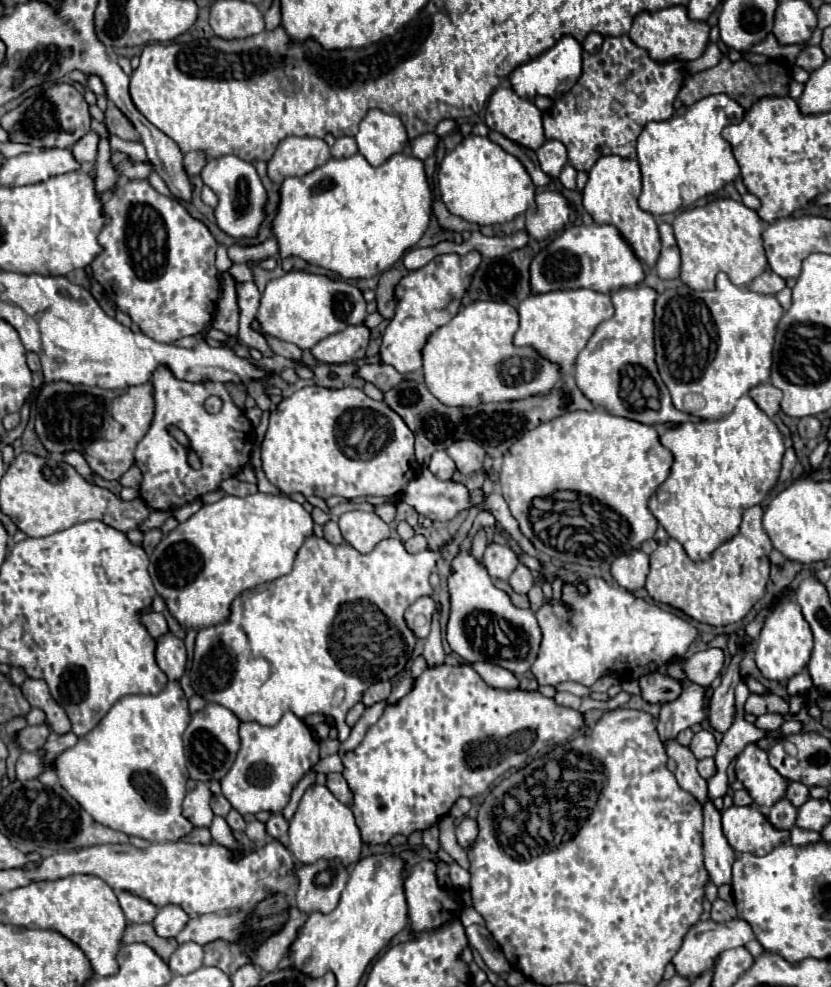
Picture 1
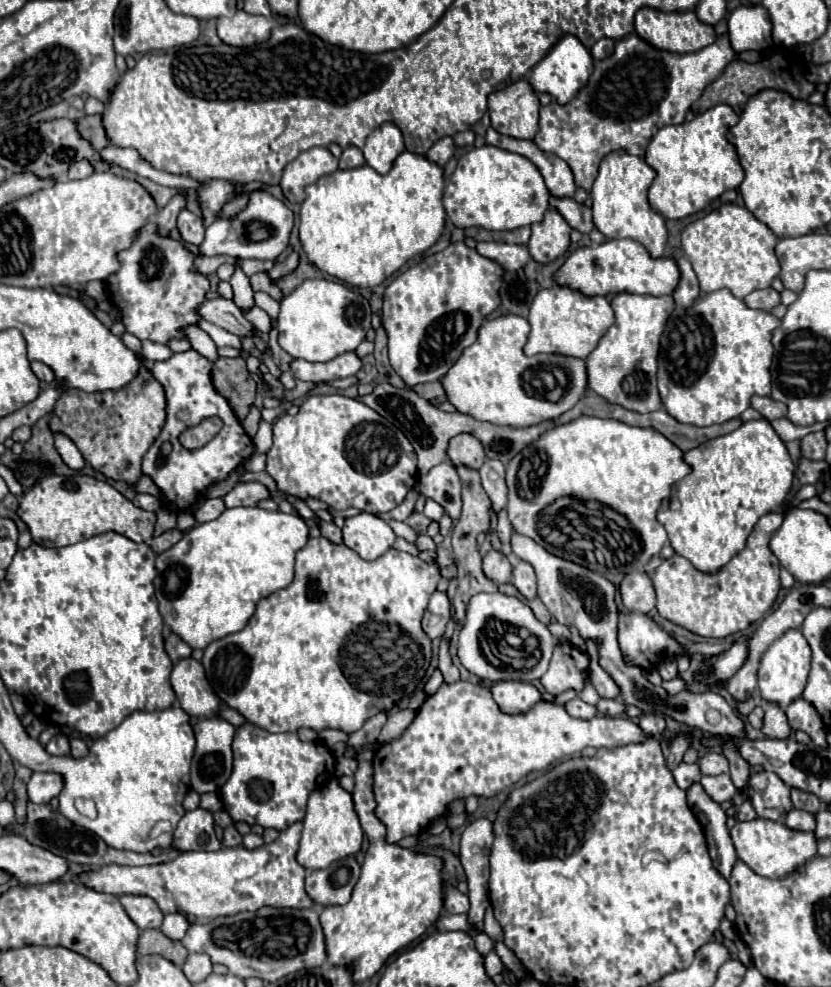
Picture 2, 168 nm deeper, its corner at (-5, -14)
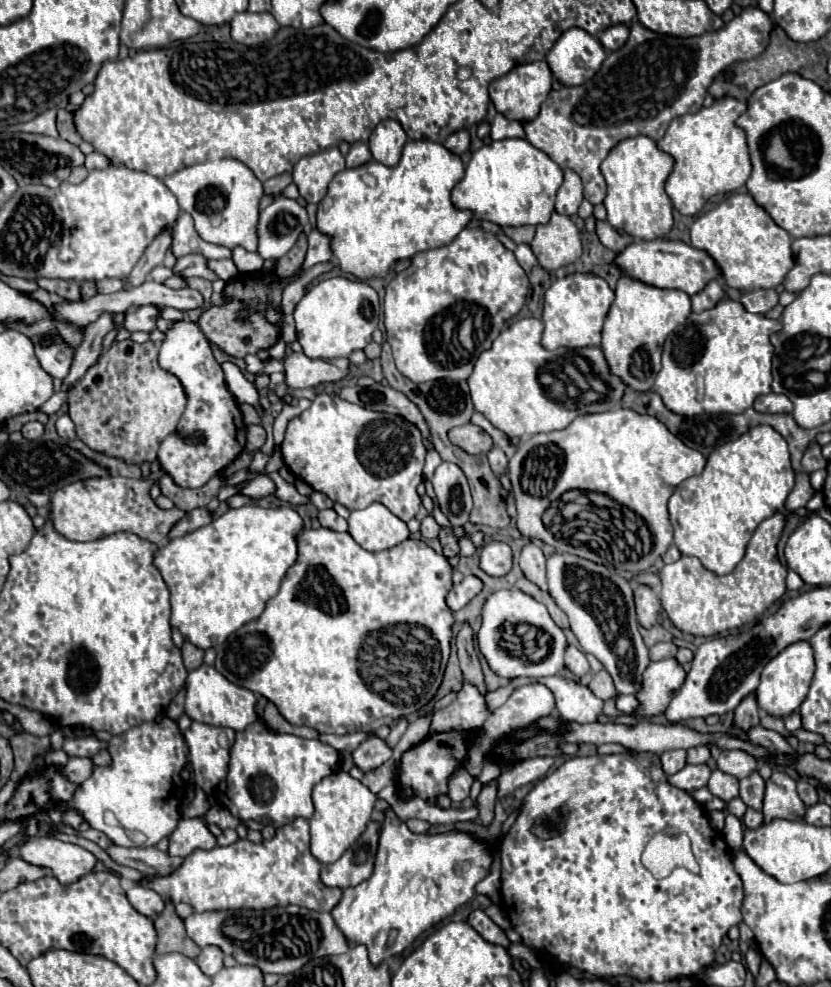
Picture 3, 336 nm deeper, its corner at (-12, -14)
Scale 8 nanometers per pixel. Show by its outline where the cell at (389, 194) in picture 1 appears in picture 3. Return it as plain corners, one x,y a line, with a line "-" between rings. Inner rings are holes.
408,141
408,143
404,145
404,155
402,155
402,159
400,159
400,163
398,163
396,167
386,167
386,165
382,165
382,163
378,163
378,161
370,161
370,163
364,163
364,165
354,167
354,169
344,169
344,171
340,171
338,175
334,175
334,179
330,181
328,193
324,195
324,199
322,199
320,205
318,205
316,229
318,229
322,235
330,237
332,255
334,255
334,259
338,261
338,267
340,267
344,273
350,273
350,275
354,275
354,277
358,277
358,279
362,279
362,281
374,279
374,277
386,277
388,271
394,267
396,261
408,259
408,257
416,255
418,251
428,251
428,249
434,249
434,247
444,247
444,245
448,245
448,243
468,225
468,221
472,219
472,213
470,213
470,211
460,211
460,209
456,209
456,207
452,205
452,201
450,201
450,191
452,191
452,187
462,179
462,175
464,175
464,165
462,165
460,157
454,155
452,151
448,151
444,145
434,143
434,141
-
368,175
372,175
372,177
376,179
374,185
370,185
370,183
366,181

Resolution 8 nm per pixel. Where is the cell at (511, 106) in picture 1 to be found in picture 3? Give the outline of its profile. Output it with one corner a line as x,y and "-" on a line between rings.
536,61
530,65
518,65
504,77
490,83
490,99
498,113
506,115
506,119
514,119
526,123
526,119
534,119
538,115
540,105
546,101
546,95
552,89
552,73
546,61

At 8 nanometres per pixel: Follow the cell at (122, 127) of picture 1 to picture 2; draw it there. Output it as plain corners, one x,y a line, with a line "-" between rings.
85,115
85,117
77,117
77,131
79,135
89,141
93,145
95,151
101,151
103,147
107,147
107,137
103,135
103,125
101,125
101,115

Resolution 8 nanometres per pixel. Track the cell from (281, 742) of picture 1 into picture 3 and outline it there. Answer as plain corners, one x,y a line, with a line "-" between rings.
254,723
252,727
236,733
236,743
232,745
230,751
230,771
228,777
220,783
222,793
216,789
216,801
224,805
234,817
240,821
248,819
272,819
276,827
282,827
286,823
292,823
298,817
310,819
314,815
314,805
312,805
312,787
320,783
326,775
336,773
340,767
340,753
332,749
330,745
322,741
308,741
296,735
284,735
266,729
262,723

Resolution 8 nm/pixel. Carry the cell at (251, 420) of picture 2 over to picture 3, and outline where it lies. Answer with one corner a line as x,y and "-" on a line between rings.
248,425
246,433
248,433
248,439
246,439
246,451
248,453
254,453
256,449
260,449
264,445
266,431
262,425

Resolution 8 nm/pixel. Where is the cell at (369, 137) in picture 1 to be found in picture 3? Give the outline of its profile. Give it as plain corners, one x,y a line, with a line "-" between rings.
386,119
386,121
378,123
370,135
372,157
376,161
380,161
382,165
394,167
402,157
402,149
406,145
406,141
408,141
408,137
406,137
402,125
394,119

